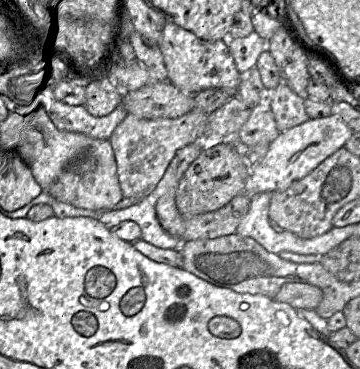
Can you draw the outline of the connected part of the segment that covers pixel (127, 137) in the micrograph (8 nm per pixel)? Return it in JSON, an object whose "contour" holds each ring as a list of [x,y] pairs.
{"contour":[[[190,112],[175,119],[141,119],[128,114],[110,137],[123,197],[141,200],[149,196],[164,176],[176,152],[189,144],[199,143],[206,131],[208,116],[203,112]]]}

